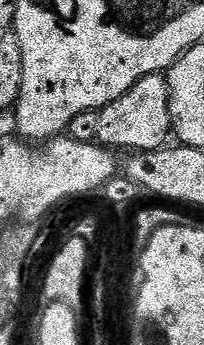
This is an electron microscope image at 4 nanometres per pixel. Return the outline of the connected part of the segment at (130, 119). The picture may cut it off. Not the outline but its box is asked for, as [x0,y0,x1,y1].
[98,73,172,153]

